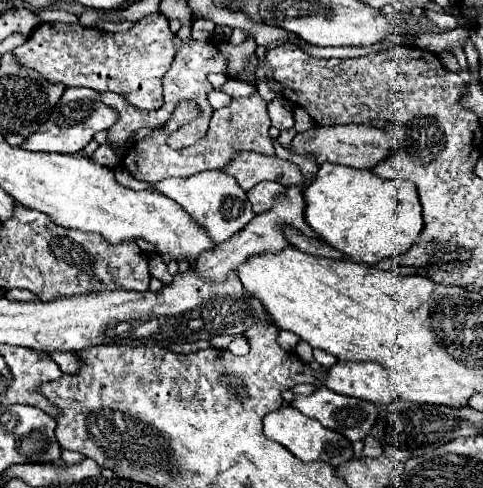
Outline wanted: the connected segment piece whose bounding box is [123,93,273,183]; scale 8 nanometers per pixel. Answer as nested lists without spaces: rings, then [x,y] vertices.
[[[257,93],[251,97],[233,99],[229,107],[223,107],[213,113],[207,135],[201,141],[197,141],[195,145],[179,149],[179,151],[169,149],[169,145],[165,143],[167,133],[159,133],[159,127],[155,127],[151,137],[137,141],[129,149],[129,155],[127,153],[123,155],[123,167],[135,179],[147,181],[147,183],[157,183],[165,177],[191,177],[205,169],[223,171],[227,167],[227,163],[231,163],[233,155],[239,151],[245,151],[245,149],[261,153],[261,155],[273,155],[273,143],[267,133],[269,127],[271,127],[271,121],[267,115],[267,105],[263,103],[263,99]]]

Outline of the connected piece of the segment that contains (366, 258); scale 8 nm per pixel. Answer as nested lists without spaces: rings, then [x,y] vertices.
[[[323,163],[315,179],[303,189],[303,199],[305,221],[313,233],[357,263],[377,265],[383,259],[403,255],[423,231],[417,187],[411,181],[381,179],[369,169]]]

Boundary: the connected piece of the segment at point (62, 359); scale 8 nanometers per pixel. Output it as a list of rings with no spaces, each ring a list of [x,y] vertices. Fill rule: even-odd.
[[[55,351],[55,353],[47,353],[47,355],[61,367],[61,371],[77,371],[79,369],[79,359],[73,353]]]

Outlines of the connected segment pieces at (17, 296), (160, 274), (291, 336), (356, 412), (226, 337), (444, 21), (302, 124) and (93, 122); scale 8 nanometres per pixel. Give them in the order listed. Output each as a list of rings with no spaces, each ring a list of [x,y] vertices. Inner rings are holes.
[[[13,289],[13,291],[7,291],[5,297],[9,301],[37,301],[37,295],[31,293],[31,291],[21,291],[21,289]]]
[[[155,255],[155,257],[149,259],[149,271],[151,271],[151,275],[153,275],[155,279],[159,279],[163,285],[173,283],[173,275],[167,271],[167,265],[161,261],[159,255]]]
[[[281,331],[279,333],[279,341],[277,341],[283,349],[287,349],[287,351],[293,351],[295,347],[297,347],[297,343],[299,343],[299,337],[295,335],[295,333],[291,333],[291,331]]]
[[[319,387],[313,395],[307,395],[307,397],[297,395],[293,401],[293,407],[297,407],[303,415],[317,419],[321,425],[345,435],[349,441],[363,441],[379,415],[379,407],[375,407],[375,403],[367,403],[365,399],[351,399],[345,395],[335,395],[335,391],[327,387]]]
[[[221,333],[221,335],[215,335],[215,337],[212,337],[210,339],[210,345],[211,347],[216,349],[226,349],[228,344],[231,341],[233,341],[233,339],[236,339],[239,336],[243,336],[248,340],[248,337],[244,334],[229,335],[229,334]]]
[[[428,10],[426,15],[441,30],[451,30],[458,26],[457,19],[450,14]]]
[[[297,107],[297,111],[295,111],[295,129],[297,129],[297,133],[309,131],[309,127],[313,127],[313,119],[307,115],[305,109]]]
[[[67,87],[65,93],[61,95],[59,103],[53,109],[53,123],[41,123],[37,133],[29,135],[23,141],[23,149],[27,151],[49,151],[49,153],[77,153],[81,151],[97,131],[105,131],[109,129],[117,119],[117,113],[107,107],[105,103],[101,103],[99,93],[93,89],[75,89],[75,87]]]

